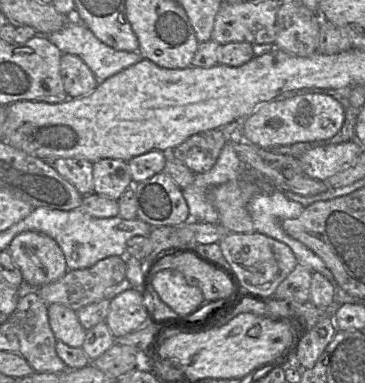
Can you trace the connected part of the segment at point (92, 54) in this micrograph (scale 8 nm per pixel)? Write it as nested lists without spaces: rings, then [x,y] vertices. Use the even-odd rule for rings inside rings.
[[[67,16],[69,20],[65,26],[54,33],[50,34],[36,34],[40,37],[48,39],[51,43],[57,46],[63,54],[73,54],[79,56],[84,63],[93,72],[97,80],[104,81],[120,71],[138,63],[142,57],[137,52],[118,51],[100,41],[87,26],[76,19],[71,19],[71,16]]]

